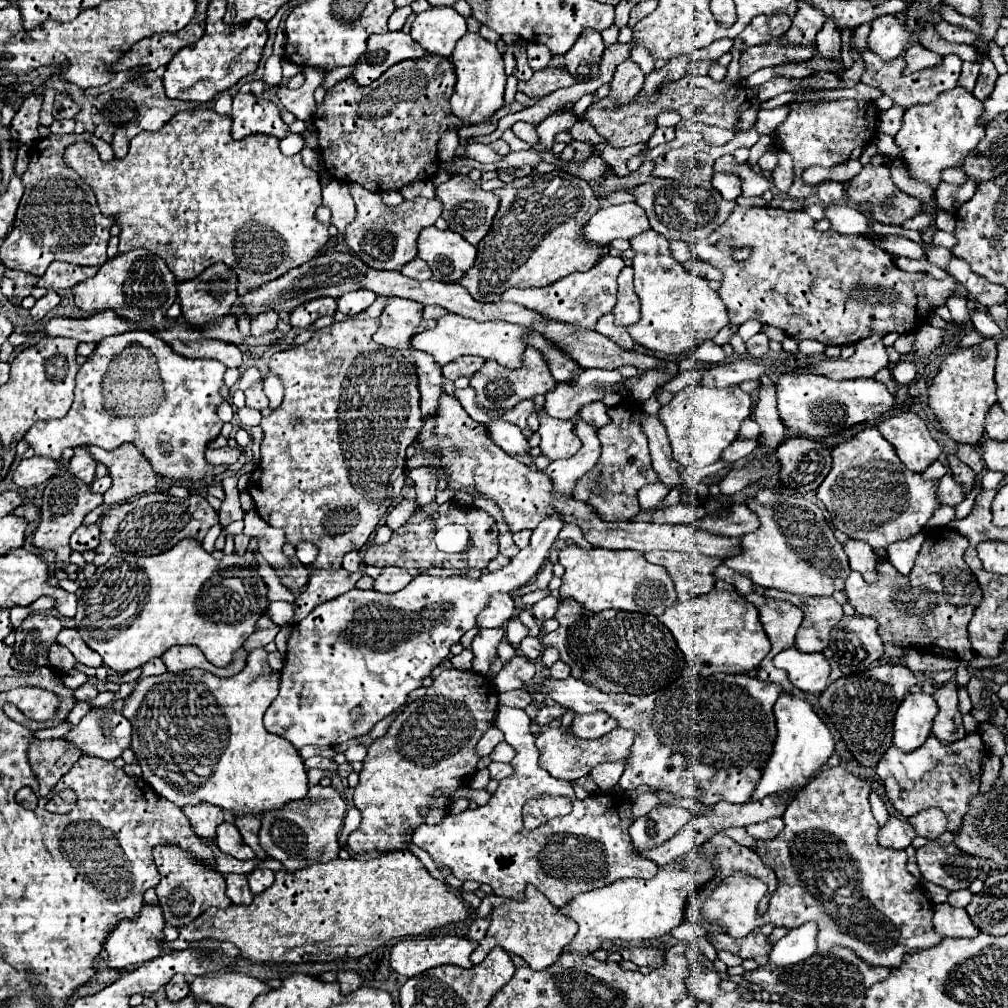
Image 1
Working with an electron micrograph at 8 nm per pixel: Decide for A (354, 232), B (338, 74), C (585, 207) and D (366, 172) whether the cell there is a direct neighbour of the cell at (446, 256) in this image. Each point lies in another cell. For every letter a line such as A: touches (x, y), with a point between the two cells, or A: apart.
A: touches (419, 236)
B: apart
C: touches (471, 266)
D: apart

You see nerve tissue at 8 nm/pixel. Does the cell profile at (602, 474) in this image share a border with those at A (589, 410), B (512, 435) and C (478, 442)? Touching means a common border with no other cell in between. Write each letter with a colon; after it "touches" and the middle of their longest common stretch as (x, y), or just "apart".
A: touches (609, 419)
B: apart
C: touches (597, 513)

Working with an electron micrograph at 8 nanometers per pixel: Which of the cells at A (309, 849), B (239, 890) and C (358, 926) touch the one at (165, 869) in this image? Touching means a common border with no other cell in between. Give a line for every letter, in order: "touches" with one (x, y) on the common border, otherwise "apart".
A: apart
B: touches (224, 890)
C: touches (204, 911)

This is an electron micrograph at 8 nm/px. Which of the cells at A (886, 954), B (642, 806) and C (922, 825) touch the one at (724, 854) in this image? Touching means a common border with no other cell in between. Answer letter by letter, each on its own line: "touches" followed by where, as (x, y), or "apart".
A: touches (775, 875)
B: apart
C: apart

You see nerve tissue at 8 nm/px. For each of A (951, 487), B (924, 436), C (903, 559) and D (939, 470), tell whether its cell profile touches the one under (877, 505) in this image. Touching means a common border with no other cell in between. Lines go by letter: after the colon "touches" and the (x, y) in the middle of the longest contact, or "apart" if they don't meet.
A: touches (936, 493)
B: touches (894, 451)
C: touches (904, 539)
D: touches (927, 479)

